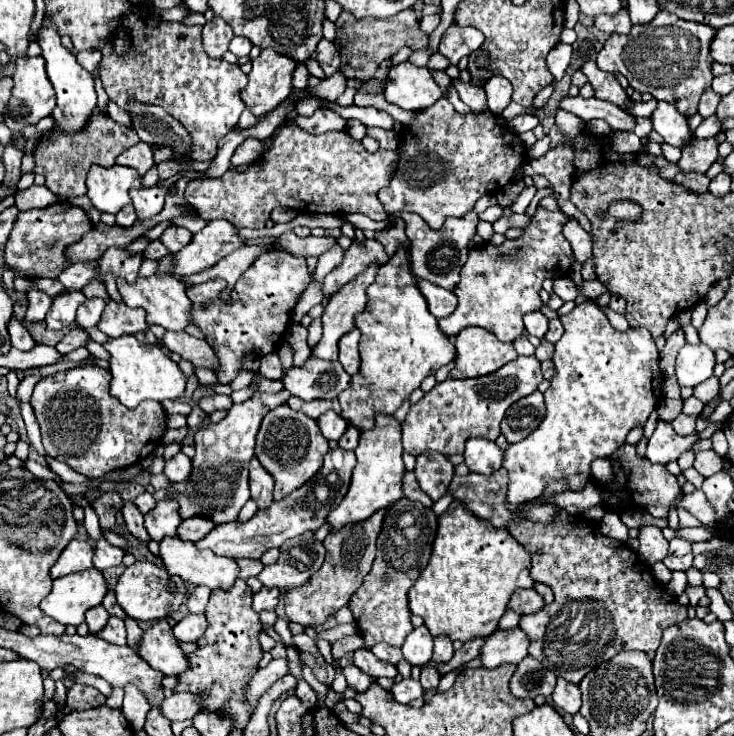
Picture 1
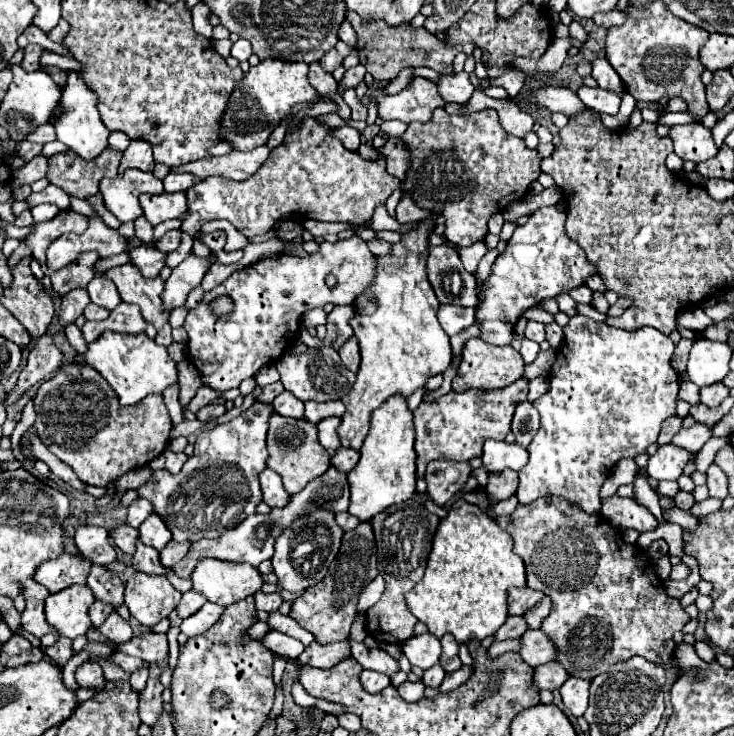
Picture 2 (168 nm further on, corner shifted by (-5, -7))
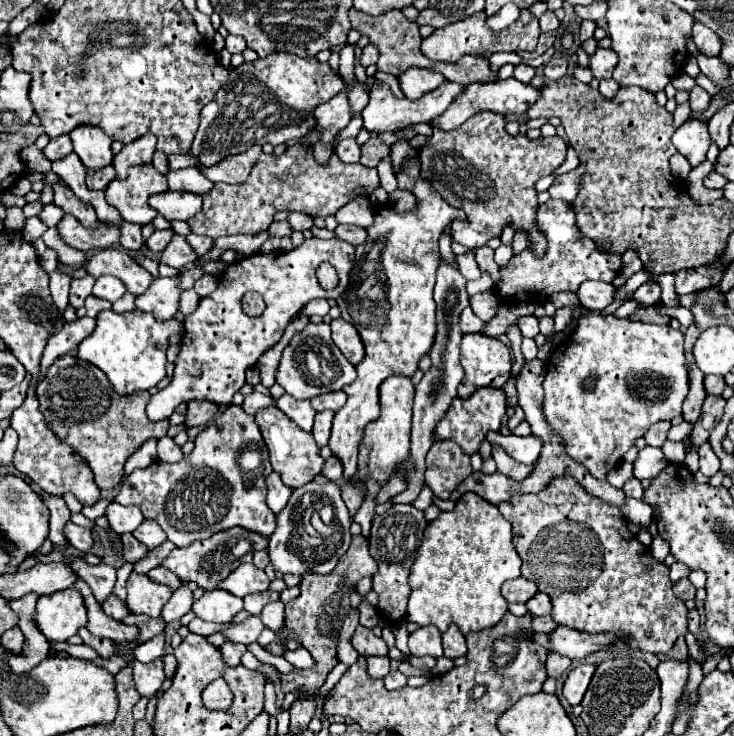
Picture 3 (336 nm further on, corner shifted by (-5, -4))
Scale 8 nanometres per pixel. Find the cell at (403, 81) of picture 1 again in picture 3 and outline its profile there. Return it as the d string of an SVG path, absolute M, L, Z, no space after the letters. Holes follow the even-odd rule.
M374 81L370 87L370 101L362 111L362 129L366 129L368 133L382 133L382 131L400 131L408 125L414 123L428 123L430 119L438 117L442 111L446 111L446 107L464 91L464 85L458 85L454 81L446 81L442 83L442 87L436 87L434 91L422 95L416 101L408 101L408 99L398 99L390 87L382 81Z

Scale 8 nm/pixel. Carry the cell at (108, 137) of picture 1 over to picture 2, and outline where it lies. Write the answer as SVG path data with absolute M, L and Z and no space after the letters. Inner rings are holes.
M110 146L90 162L70 160L70 152L60 152L50 156L46 178L74 198L90 198L98 194L98 182L102 178L118 176L120 158L122 152L116 152Z

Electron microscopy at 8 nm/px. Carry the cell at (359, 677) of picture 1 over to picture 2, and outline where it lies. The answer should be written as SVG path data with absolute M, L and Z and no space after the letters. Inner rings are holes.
M362 670L360 674L360 684L364 686L366 692L370 694L378 694L382 692L386 686L390 686L390 678L386 674L378 674L378 672L370 672L370 670Z

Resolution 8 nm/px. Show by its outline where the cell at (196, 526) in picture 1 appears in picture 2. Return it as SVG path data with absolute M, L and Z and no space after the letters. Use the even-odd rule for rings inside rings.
M168 542L166 548L160 552L160 562L164 566L174 566L176 562L180 562L180 558L186 556L186 550L190 550L192 542Z

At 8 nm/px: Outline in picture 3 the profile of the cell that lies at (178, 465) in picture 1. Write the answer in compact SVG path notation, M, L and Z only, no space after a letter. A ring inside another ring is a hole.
M162 437L158 441L158 459L164 463L176 463L182 459L182 451L172 437Z

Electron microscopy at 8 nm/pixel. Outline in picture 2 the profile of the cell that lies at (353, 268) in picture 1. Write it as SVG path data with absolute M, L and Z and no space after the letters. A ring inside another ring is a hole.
M352 236L348 240L338 240L336 244L322 242L320 250L306 256L306 258L276 254L276 256L264 258L252 266L246 266L246 268L234 272L232 276L228 276L214 290L206 292L202 302L194 310L188 312L186 322L184 322L184 328L188 332L188 354L190 354L188 358L200 370L202 382L206 386L212 386L214 390L220 390L220 392L226 392L230 388L238 388L242 380L252 378L264 364L272 362L274 354L278 354L278 358L284 356L284 352L288 350L288 342L292 338L290 336L292 330L298 336L298 322L304 312L324 306L328 302L352 304L354 298L358 298L358 294L362 294L362 290L366 290L366 286L370 286L370 282L374 282L376 268L378 268L378 256L372 254L368 250L368 244L358 236ZM328 274L332 274L336 278L334 288L328 288L328 284L326 284ZM218 296L230 296L234 300L236 312L232 312L232 316L216 318L210 314L208 302Z

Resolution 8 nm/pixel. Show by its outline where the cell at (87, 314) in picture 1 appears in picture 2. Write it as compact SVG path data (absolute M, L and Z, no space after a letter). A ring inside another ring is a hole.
M88 304L86 310L84 310L86 320L106 320L108 314L110 314L110 312L108 312L106 308L98 308L96 304Z

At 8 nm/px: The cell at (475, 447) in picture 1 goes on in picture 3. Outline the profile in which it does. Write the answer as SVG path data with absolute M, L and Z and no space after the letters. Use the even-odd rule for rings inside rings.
M490 431L490 435L486 435L486 437L492 445L504 447L508 451L508 455L512 455L520 463L534 463L534 459L538 459L538 455L542 451L542 439L538 439L536 435L518 437L512 433L502 435L498 431Z

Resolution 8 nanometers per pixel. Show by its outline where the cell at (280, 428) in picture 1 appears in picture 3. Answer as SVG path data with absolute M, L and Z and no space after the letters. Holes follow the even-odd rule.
M270 405L270 407L264 407L262 411L258 411L256 423L258 423L264 443L268 447L272 469L282 477L282 481L288 487L296 489L304 483L310 483L314 479L314 475L320 473L324 459L318 455L318 445L314 443L312 433L298 429L296 423L292 419L286 419L286 415L282 415L282 411L278 411L276 405Z

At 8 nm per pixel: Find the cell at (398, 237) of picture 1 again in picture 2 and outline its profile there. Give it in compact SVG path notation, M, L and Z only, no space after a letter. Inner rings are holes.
M374 238L374 240L370 240L370 242L368 242L368 248L370 248L376 256L382 256L382 254L388 254L388 252L390 252L392 244L390 244L390 242L386 242L386 240Z

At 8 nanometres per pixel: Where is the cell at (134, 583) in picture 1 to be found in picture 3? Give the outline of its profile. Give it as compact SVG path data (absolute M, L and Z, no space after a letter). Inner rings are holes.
M132 573L128 579L128 599L126 605L132 613L144 613L148 617L160 617L162 605L170 599L170 589L154 583L148 575Z

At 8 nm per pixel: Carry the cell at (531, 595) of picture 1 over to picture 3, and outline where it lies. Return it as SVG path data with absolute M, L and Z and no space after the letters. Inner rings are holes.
M518 577L518 579L512 579L512 581L506 581L502 585L502 595L510 601L510 603L526 603L530 597L534 597L538 593L536 585L526 581L524 577Z

